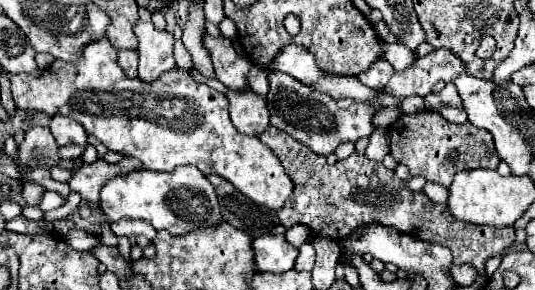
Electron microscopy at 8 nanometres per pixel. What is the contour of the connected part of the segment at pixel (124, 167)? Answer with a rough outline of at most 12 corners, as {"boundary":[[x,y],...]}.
{"boundary":[[134,157],[116,165],[96,159],[76,167],[66,183],[84,201],[98,203],[98,191],[114,175],[142,169]]}

